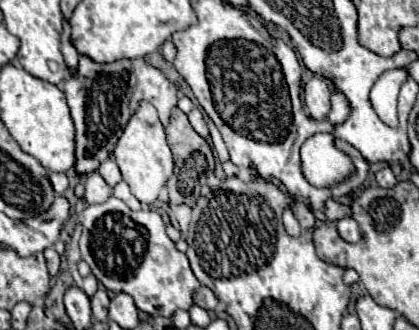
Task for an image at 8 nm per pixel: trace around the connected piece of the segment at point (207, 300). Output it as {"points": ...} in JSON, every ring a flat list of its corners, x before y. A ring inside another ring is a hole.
{"points":[[200,287,198,293,194,295,194,303,196,303,198,307,202,307,204,311,212,313,212,311,216,309,216,305,218,305,218,299,214,297,214,293,212,293,208,287]]}

